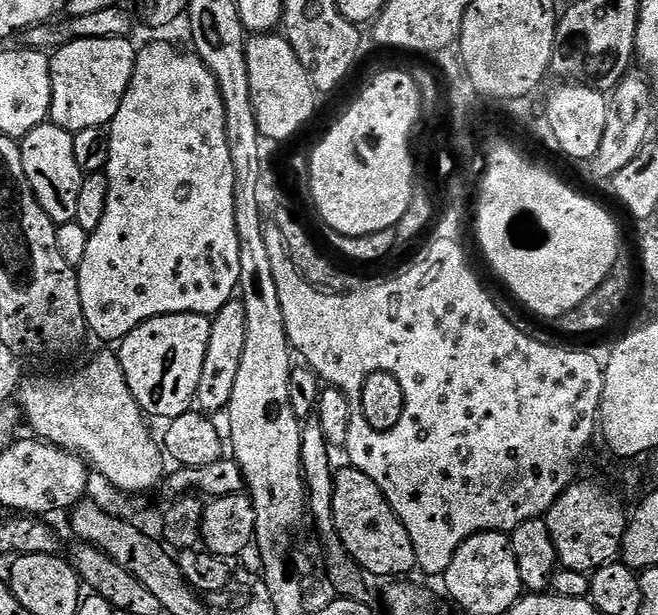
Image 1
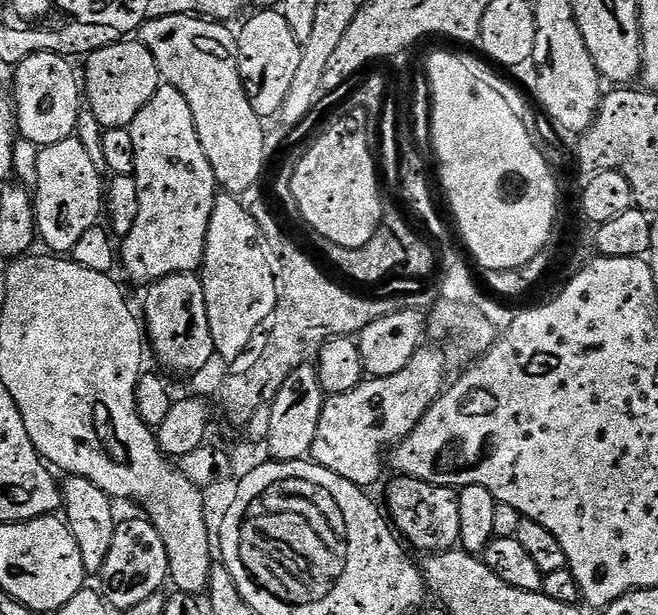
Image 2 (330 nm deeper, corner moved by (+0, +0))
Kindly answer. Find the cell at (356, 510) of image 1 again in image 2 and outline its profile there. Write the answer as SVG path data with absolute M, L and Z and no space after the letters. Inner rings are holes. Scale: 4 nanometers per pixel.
M397 475L392 479L396 480L388 484L386 512L393 529L409 545L412 543L414 547L421 548L421 553L453 551L460 544L459 491L455 488L438 488L409 476Z

